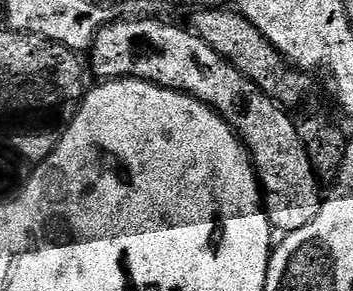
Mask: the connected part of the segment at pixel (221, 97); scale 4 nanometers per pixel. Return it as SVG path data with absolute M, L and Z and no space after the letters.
M126 18L127 20L116 19L112 23L108 23L102 28L102 31L97 33L95 43L89 49L89 56L91 56L91 64L89 60L89 68L92 73L93 71L99 75L99 78L106 78L107 80L147 80L151 84L159 84L162 88L171 88L174 92L186 92L187 95L192 96L194 100L199 100L202 104L208 104L209 107L215 109L232 128L235 129L240 140L247 145L247 151L251 153L255 161L255 171L259 173L261 181L261 187L266 193L265 196L265 207L271 218L272 229L276 233L286 234L293 230L301 230L301 226L309 226L309 222L313 222L313 218L317 218L317 214L321 210L325 196L324 193L319 193L319 187L321 187L321 181L316 173L315 167L311 164L311 159L307 153L307 148L303 144L303 137L299 135L299 130L296 121L290 120L277 105L274 104L272 97L268 93L264 92L262 88L255 86L250 90L251 96L247 96L246 88L249 88L249 81L226 56L223 56L217 50L213 50L213 46L209 46L199 37L194 31L188 30L186 32L183 28L178 28L175 24L166 24L163 20L151 20L155 18Z

